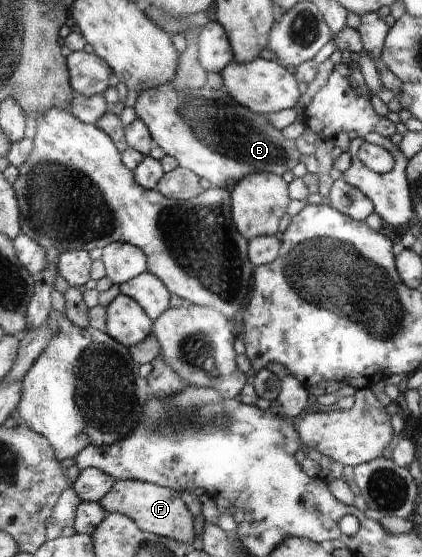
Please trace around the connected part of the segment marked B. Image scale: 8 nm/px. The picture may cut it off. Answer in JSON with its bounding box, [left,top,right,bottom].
[134,82,306,186]

